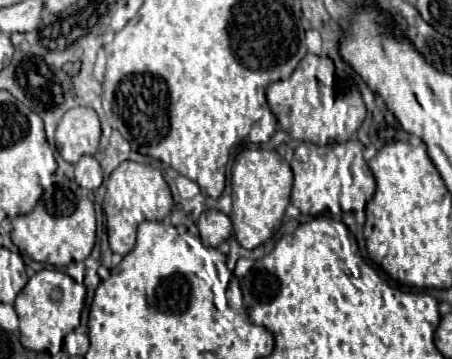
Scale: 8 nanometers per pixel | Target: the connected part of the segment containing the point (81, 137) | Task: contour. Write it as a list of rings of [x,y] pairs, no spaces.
[[[70,108],[56,130],[56,148],[62,158],[76,164],[84,154],[96,154],[102,130],[94,108]]]

